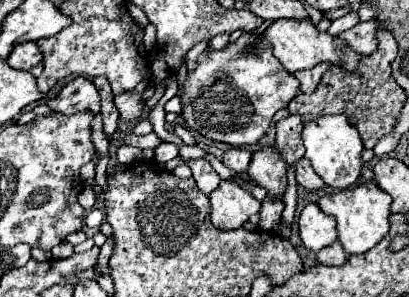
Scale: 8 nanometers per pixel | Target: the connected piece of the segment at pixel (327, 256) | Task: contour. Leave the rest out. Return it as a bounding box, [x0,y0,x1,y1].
[316,242,348,266]

